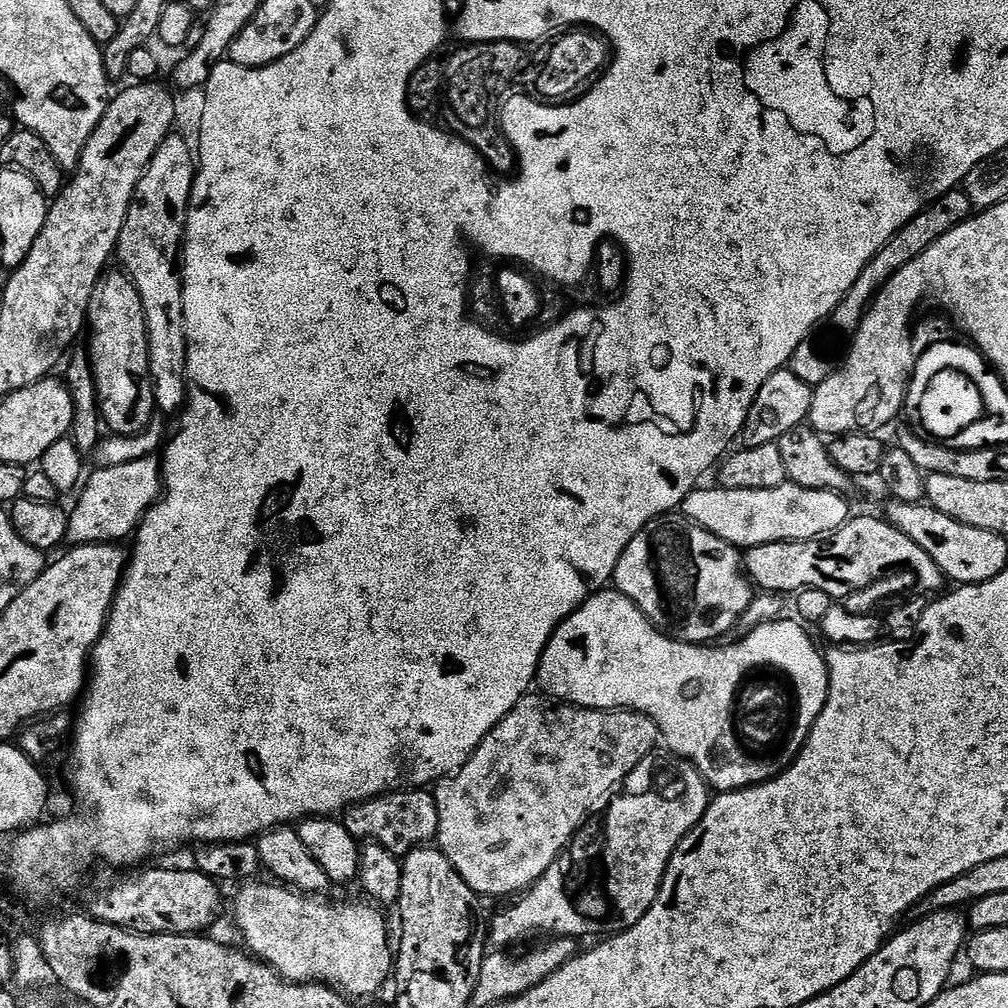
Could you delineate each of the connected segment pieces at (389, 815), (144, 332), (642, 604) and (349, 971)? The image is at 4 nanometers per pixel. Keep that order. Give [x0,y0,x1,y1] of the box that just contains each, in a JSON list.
[[342,790,438,858],[86,271,158,436],[614,518,754,644],[236,879,394,998]]

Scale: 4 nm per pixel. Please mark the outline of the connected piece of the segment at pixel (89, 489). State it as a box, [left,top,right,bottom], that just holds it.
[67,456,165,546]

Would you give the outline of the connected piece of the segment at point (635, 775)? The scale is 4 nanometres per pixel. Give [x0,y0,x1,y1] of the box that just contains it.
[602,752,712,926]

